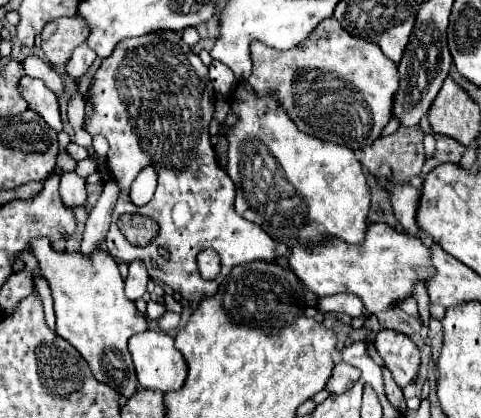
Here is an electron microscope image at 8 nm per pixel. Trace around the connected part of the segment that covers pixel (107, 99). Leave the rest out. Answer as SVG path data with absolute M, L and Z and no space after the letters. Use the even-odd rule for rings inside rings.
M165 31L165 33L151 33L149 37L137 37L137 39L125 39L117 49L111 53L111 57L103 59L99 71L95 73L93 85L89 89L93 95L93 117L85 123L85 129L91 135L103 135L109 141L109 153L107 153L107 165L113 173L113 177L121 185L121 201L117 201L113 211L113 223L109 227L105 245L107 251L123 263L131 263L133 259L141 259L153 281L161 281L169 285L173 291L181 293L187 301L203 301L205 297L213 297L217 293L217 287L221 281L231 273L235 265L243 265L249 261L273 261L283 255L287 255L287 245L271 239L259 225L253 225L245 221L241 215L235 213L236 187L233 181L229 181L229 175L219 169L215 161L215 151L209 143L209 123L213 119L213 103L215 103L215 91L207 75L207 67L201 63L197 55L183 43L179 33ZM143 167L155 167L159 171L159 185L155 191L153 201L149 201L143 207L137 207L129 199L129 187L137 173ZM121 213L141 213L157 219L159 223L159 237L143 247L131 245L121 231L117 229L115 221ZM159 247L165 247L169 251L169 261L159 255ZM213 247L221 255L221 275L213 281L203 281L197 271L197 253Z

